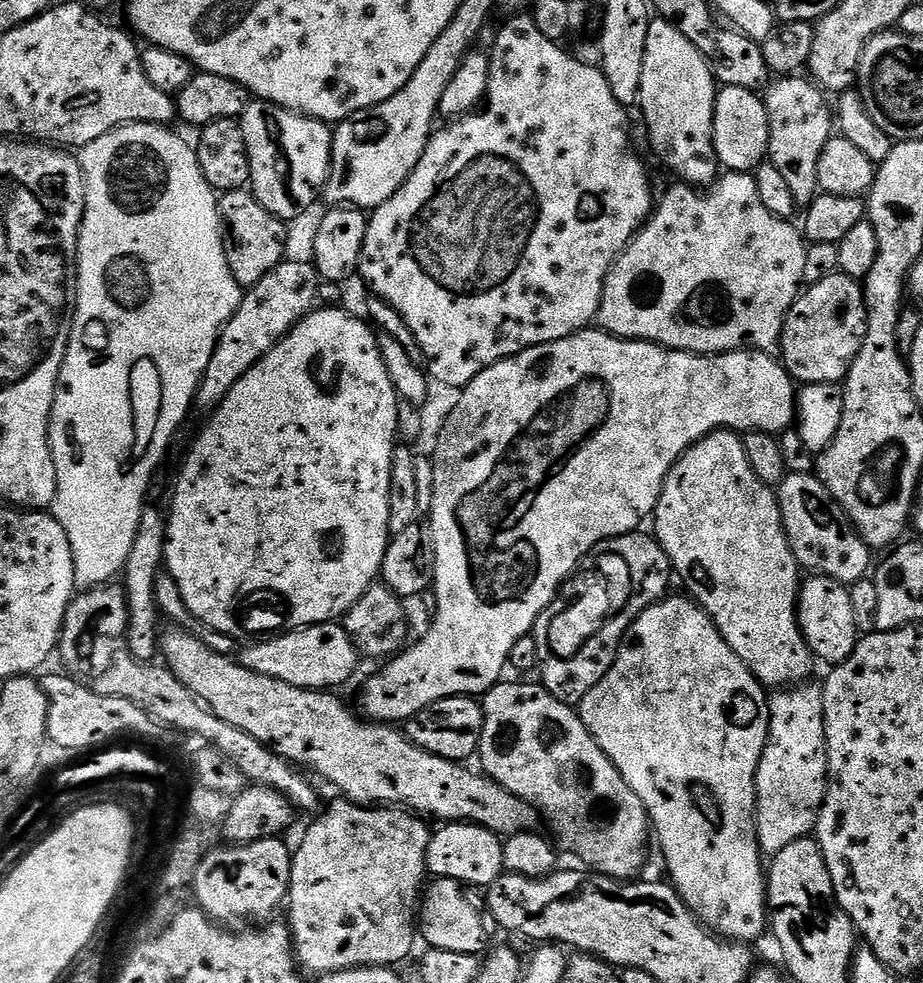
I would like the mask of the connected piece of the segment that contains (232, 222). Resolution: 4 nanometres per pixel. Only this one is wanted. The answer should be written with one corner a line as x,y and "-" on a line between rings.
248,188
223,193
218,203
230,274
234,274
241,289
253,288
255,284
262,282
262,278
266,278
266,274
270,274
270,270
284,263
289,255
289,225
274,214
270,214
270,210
266,210
266,206
262,206
262,202
258,202
258,198
253,196

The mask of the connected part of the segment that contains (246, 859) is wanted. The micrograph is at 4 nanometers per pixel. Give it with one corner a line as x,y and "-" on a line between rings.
269,838
256,840
253,844
238,844
223,846
213,852
205,851
200,858
200,864
193,878
194,899
196,898
199,911
216,922
224,920
252,920
248,922
264,922
273,915
276,907
283,905
288,899
290,874
292,873
292,852
283,844
283,839

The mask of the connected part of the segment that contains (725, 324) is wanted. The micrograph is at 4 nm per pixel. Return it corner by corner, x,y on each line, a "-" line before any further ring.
725,171
723,175
712,181
707,185
706,190
701,190
699,187
685,184
683,182
676,182
676,185
665,194
664,197
659,197
658,203
652,209
652,215
644,222
644,227
633,236
632,240
628,243
627,248
616,257
616,261
612,263
612,269
608,271
608,277
604,280
604,289
602,290
602,298
600,299
600,309
596,312
595,323
598,325
599,331
609,332
612,336
617,336
620,340
644,340
647,344
659,344
662,348
675,348
678,352
695,352
697,354
719,354
721,352
743,352
745,350
750,352
765,352
768,356
779,357
780,354
780,335
784,329
784,319
788,316
788,311
794,306
796,297
802,291
804,284
804,275
802,270
806,266
806,250
808,244
805,237
802,235
799,227
795,228
795,223
792,220
783,220
774,214
770,214
770,210
766,210
766,206
762,206
762,198
758,198
758,182
755,175
747,172
730,172

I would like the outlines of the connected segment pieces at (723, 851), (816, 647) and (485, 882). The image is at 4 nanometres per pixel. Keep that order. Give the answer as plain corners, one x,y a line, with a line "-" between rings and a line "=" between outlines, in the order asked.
669,594
663,600
657,600
649,608
645,608
636,617
620,641
614,666
610,666
606,678
602,678
602,682
598,682
594,690
590,690
590,694
586,694
578,705
580,720
586,726
586,730
590,730
594,742
598,742
606,758
614,762
626,786
630,786
630,790
638,794
648,815
655,843
656,840
660,843
660,852
664,855
665,866
668,867
667,879
672,887
683,898
684,905
692,911
700,924
717,937
731,942
753,942
752,940
758,939
766,932
766,864
762,859
760,844
756,840
756,771
764,753
770,726
769,699
765,685
757,680
746,666
746,662
742,662
742,658
738,658
734,650
730,650
726,638
722,638
708,613
687,595
=
812,574
801,583
800,596
796,599
796,617
804,640
813,657
817,661
825,660
828,666
842,663
856,649
858,633
848,590
849,585
840,584
834,578
=
448,822
428,837
428,849
424,862
433,877
456,880
461,886
477,884
480,890
487,889
499,876
504,875
501,837
483,828
481,824
467,822

